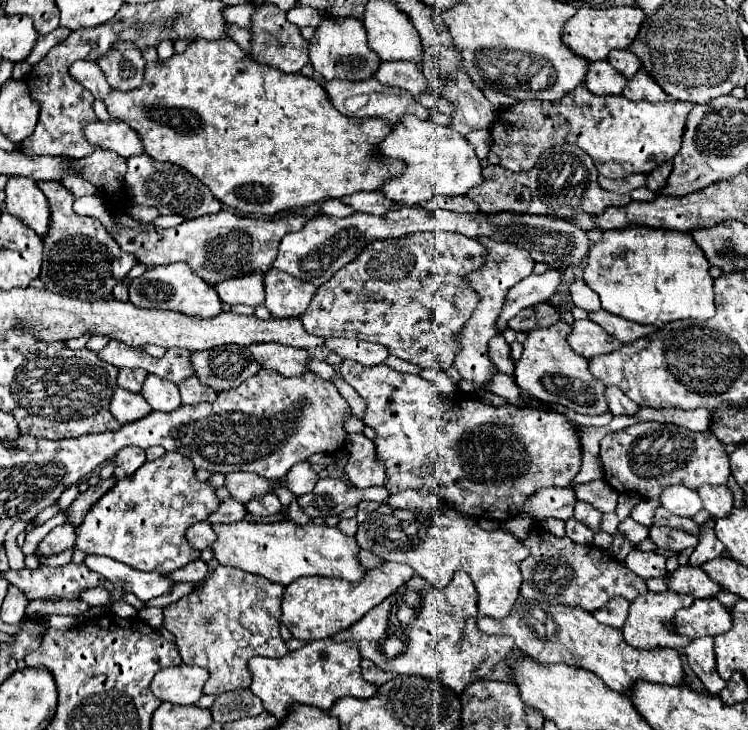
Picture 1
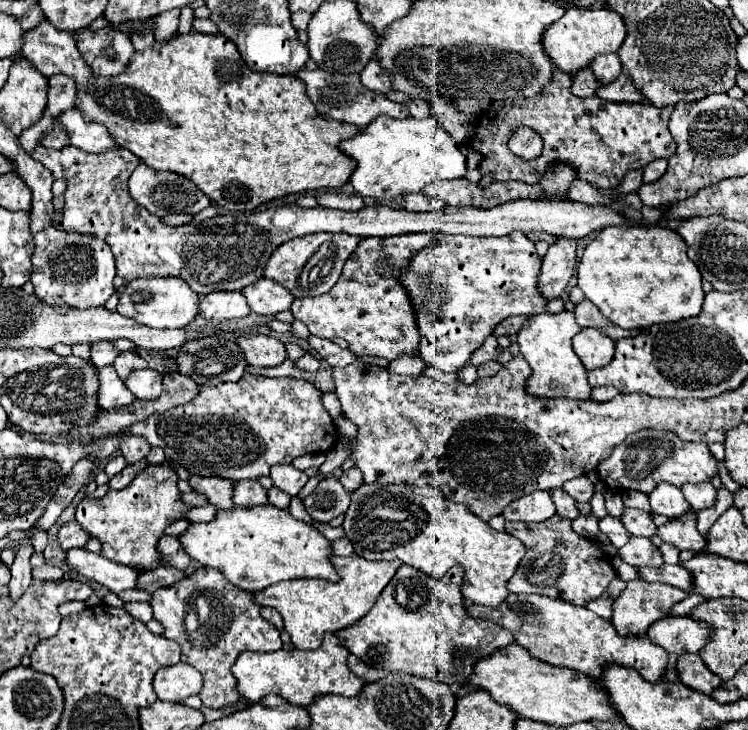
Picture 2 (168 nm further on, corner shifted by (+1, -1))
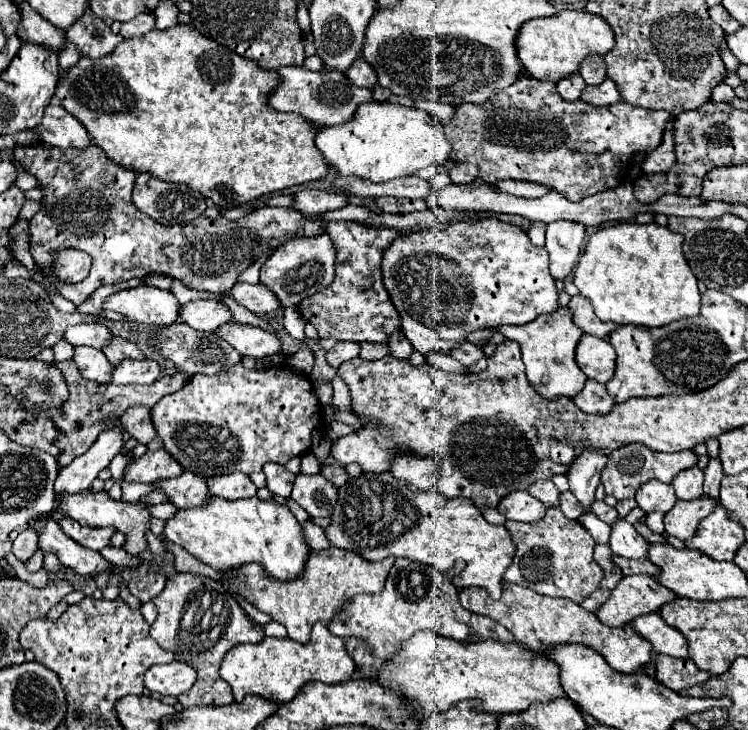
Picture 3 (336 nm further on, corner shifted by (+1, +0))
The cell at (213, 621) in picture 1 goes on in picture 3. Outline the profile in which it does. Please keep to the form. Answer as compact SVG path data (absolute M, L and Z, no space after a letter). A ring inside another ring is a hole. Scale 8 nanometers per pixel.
M176 573L166 581L164 591L156 595L152 603L158 609L158 617L150 627L150 637L156 639L166 651L172 651L176 661L188 663L198 671L194 687L180 695L178 701L184 707L230 705L234 697L230 685L218 675L220 663L232 647L242 643L260 643L264 639L264 629L244 613L238 601L218 581L198 573ZM192 589L206 591L206 597L198 597L198 591L194 595ZM200 607L204 615L200 615Z

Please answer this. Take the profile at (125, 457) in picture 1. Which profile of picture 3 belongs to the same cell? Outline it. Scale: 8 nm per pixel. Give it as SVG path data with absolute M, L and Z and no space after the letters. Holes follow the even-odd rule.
M142 405L130 407L130 411L126 411L122 415L120 423L122 423L122 429L142 445L148 445L156 437L156 431L150 421L150 409L146 409Z

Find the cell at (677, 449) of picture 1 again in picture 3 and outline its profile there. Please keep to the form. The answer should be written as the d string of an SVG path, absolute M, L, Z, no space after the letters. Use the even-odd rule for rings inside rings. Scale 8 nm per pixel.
M632 443L626 447L620 447L618 451L612 451L608 455L608 463L602 469L602 485L608 495L614 495L618 501L626 497L634 497L638 487L642 483L648 483L650 479L658 479L662 483L672 483L672 479L684 471L698 465L698 455L694 451L678 451L678 453L662 453L662 451L650 451L648 447L642 447L642 443Z

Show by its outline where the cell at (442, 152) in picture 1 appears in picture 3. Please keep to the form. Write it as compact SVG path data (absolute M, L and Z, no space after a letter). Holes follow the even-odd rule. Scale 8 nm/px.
M364 103L358 107L354 119L344 125L336 127L320 127L316 135L316 145L324 159L336 167L342 175L350 177L360 177L360 179L370 179L372 183L386 183L398 177L410 177L416 171L430 167L430 165L444 165L450 155L450 141L444 135L444 129L426 113L416 107L402 107L402 105L392 105L392 103Z

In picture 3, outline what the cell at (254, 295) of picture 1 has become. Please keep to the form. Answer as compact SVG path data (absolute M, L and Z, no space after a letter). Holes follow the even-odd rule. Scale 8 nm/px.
M190 301L180 309L180 321L196 331L216 331L218 327L232 323L232 311L222 301Z

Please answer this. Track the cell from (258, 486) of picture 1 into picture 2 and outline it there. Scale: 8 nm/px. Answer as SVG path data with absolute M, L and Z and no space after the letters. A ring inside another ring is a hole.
M190 476L188 484L194 492L204 494L208 498L208 502L212 506L216 506L218 510L230 510L234 508L232 500L230 500L230 488L232 482L230 480L222 480L222 478L202 478L202 476Z

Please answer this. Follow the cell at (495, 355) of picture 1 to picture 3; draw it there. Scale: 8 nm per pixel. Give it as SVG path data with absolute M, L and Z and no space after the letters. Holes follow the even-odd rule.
M462 343L458 349L454 349L452 353L450 353L456 361L460 361L464 367L470 367L472 363L476 363L478 359L482 359L484 357L484 349L480 347L480 345L476 345L476 343Z

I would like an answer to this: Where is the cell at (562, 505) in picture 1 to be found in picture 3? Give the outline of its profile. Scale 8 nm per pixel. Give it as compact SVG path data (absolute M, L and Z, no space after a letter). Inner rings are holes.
M514 491L500 501L498 511L510 521L536 523L546 513L546 507L542 507L542 503L538 503L538 499L534 499L528 491Z

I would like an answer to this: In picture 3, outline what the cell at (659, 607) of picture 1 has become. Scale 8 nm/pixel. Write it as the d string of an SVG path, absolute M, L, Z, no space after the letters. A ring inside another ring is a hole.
M632 575L616 585L610 599L596 611L596 615L604 625L622 627L640 615L656 613L662 605L674 599L676 595L654 577Z

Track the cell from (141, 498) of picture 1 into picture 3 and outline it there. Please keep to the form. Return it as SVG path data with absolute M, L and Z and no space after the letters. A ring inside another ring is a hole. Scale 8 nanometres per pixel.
M86 489L86 491L74 493L74 495L64 493L60 511L64 515L70 515L72 519L76 519L80 525L86 525L86 527L116 527L116 531L124 533L124 537L126 537L124 551L128 551L130 555L140 555L148 549L146 531L150 531L150 519L152 519L148 503L142 503L142 501L128 503L128 501L122 501L122 499L114 501L106 491L92 493L92 491Z

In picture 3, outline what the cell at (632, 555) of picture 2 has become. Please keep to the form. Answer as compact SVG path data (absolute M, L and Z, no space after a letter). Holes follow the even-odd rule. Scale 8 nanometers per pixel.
M620 519L612 525L612 537L610 537L610 549L626 559L642 559L648 557L650 543L630 525L628 521Z

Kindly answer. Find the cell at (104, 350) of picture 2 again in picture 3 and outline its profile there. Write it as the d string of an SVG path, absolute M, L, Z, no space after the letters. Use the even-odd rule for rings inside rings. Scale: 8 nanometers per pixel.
M74 325L66 329L64 337L72 345L86 345L86 347L102 349L114 337L114 333L106 325Z

